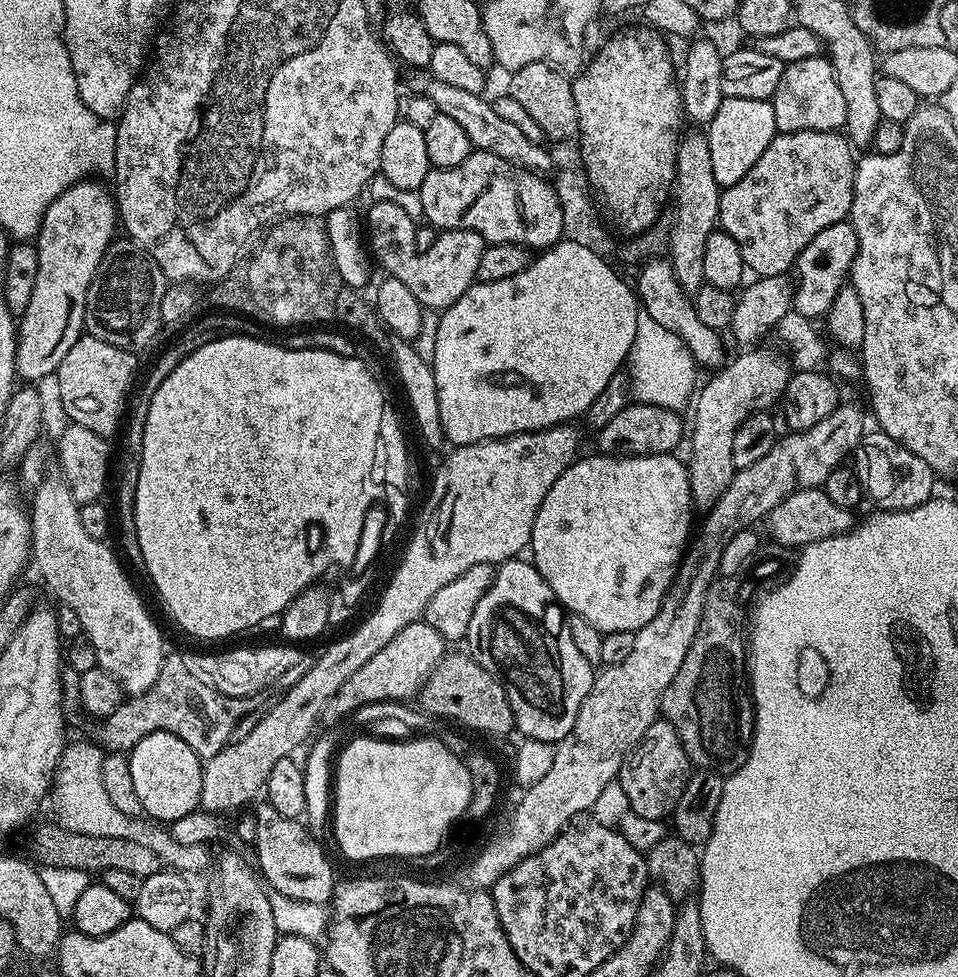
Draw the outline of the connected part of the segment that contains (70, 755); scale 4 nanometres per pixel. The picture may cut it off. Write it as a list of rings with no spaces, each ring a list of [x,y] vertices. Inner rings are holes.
[[[80,740],[77,744],[69,743],[65,747],[50,788],[50,804],[52,800],[55,823],[78,834],[94,834],[98,838],[126,838],[130,842],[139,842],[154,854],[158,854],[163,865],[181,874],[204,871],[207,873],[210,868],[210,856],[208,860],[209,849],[205,845],[184,846],[182,842],[174,842],[171,831],[163,823],[140,814],[127,816],[112,801],[112,796],[104,785],[103,756],[106,756],[105,749],[99,743],[91,744],[88,740]]]

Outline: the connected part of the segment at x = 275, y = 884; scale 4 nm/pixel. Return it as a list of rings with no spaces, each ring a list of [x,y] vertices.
[[[266,802],[257,803],[254,811],[258,818],[255,863],[267,887],[278,894],[286,894],[286,898],[298,898],[298,902],[327,905],[336,891],[337,881],[332,880],[332,864],[324,853],[325,845],[315,840],[300,820],[282,818],[282,814]]]

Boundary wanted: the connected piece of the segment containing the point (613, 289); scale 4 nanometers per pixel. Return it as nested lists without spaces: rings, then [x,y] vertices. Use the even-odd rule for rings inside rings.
[[[561,239],[558,243],[553,244],[551,248],[541,251],[539,255],[533,259],[532,265],[522,274],[514,274],[514,278],[502,278],[502,282],[486,282],[474,283],[466,290],[466,294],[462,294],[462,298],[458,298],[458,302],[454,302],[454,306],[443,309],[439,313],[440,321],[436,324],[436,345],[432,348],[432,356],[430,355],[430,363],[432,365],[432,373],[434,374],[434,382],[438,386],[438,410],[440,411],[440,428],[444,431],[447,443],[452,446],[462,444],[477,444],[483,440],[502,440],[505,436],[515,436],[518,432],[537,432],[543,428],[553,428],[555,424],[566,424],[575,421],[575,416],[583,417],[587,413],[588,407],[594,402],[594,398],[598,398],[598,394],[602,394],[602,390],[606,390],[606,382],[610,382],[610,378],[614,378],[614,374],[621,371],[625,367],[630,350],[634,346],[634,330],[638,330],[638,314],[642,311],[641,305],[638,303],[638,297],[634,291],[633,285],[628,284],[607,264],[608,260],[603,256],[599,256],[594,251],[587,249],[585,246],[578,245],[577,242]]]

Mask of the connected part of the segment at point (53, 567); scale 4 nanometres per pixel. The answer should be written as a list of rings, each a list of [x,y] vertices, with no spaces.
[[[52,474],[39,484],[30,496],[30,515],[32,517],[32,554],[34,568],[40,571],[42,579],[57,597],[59,603],[72,607],[82,621],[83,636],[94,646],[94,654],[98,654],[98,667],[106,670],[122,685],[129,697],[140,696],[158,678],[164,665],[166,647],[164,636],[158,625],[152,621],[148,608],[142,597],[136,593],[130,577],[124,573],[125,565],[121,557],[111,552],[103,540],[90,538],[82,527],[80,505],[76,503],[74,494],[70,494],[68,484],[59,475]]]

